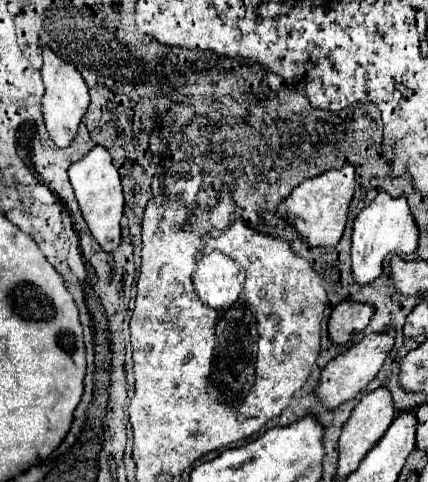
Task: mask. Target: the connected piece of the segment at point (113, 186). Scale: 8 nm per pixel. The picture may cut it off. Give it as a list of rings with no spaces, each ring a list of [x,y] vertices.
[[[96,145],[80,161],[70,165],[68,175],[90,233],[94,235],[94,239],[104,251],[114,251],[120,245],[120,219],[124,209],[124,197],[120,187],[120,175],[112,165],[108,149],[102,145]]]

